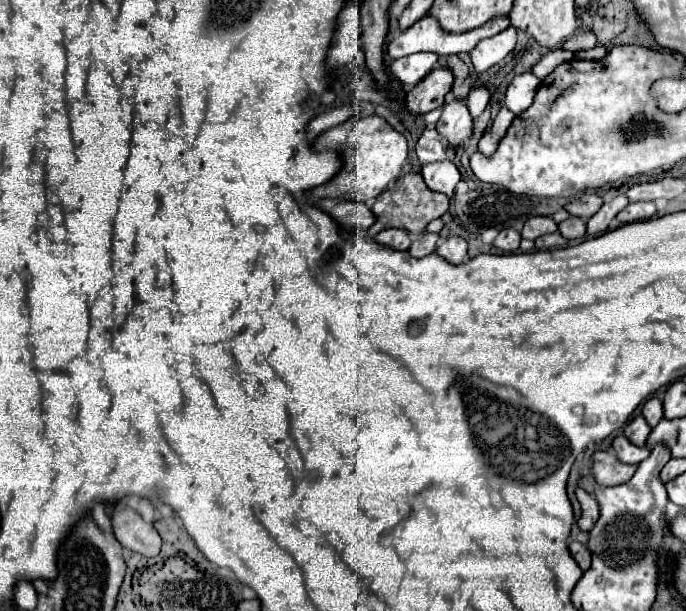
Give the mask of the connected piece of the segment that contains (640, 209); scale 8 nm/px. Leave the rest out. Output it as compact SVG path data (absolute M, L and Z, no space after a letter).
M629 202L621 214L617 214L617 220L621 224L637 222L637 220L649 220L655 216L655 204L653 202Z

